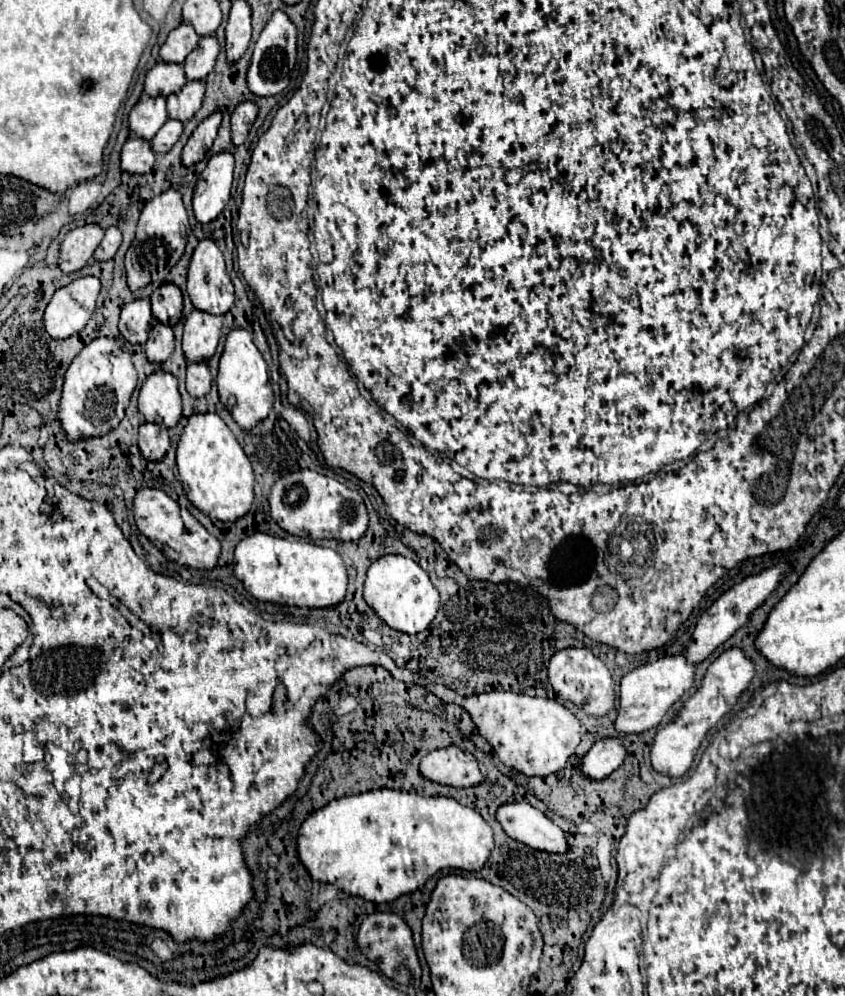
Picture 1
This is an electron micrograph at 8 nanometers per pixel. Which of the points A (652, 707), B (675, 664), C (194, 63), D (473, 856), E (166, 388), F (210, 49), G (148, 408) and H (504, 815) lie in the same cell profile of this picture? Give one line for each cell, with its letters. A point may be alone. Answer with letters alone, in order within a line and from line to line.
A B
C F
D
E G
H

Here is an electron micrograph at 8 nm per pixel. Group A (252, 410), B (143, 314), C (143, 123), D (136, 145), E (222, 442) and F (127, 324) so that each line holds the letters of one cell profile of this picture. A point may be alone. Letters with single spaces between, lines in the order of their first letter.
A
B F
C
D
E

